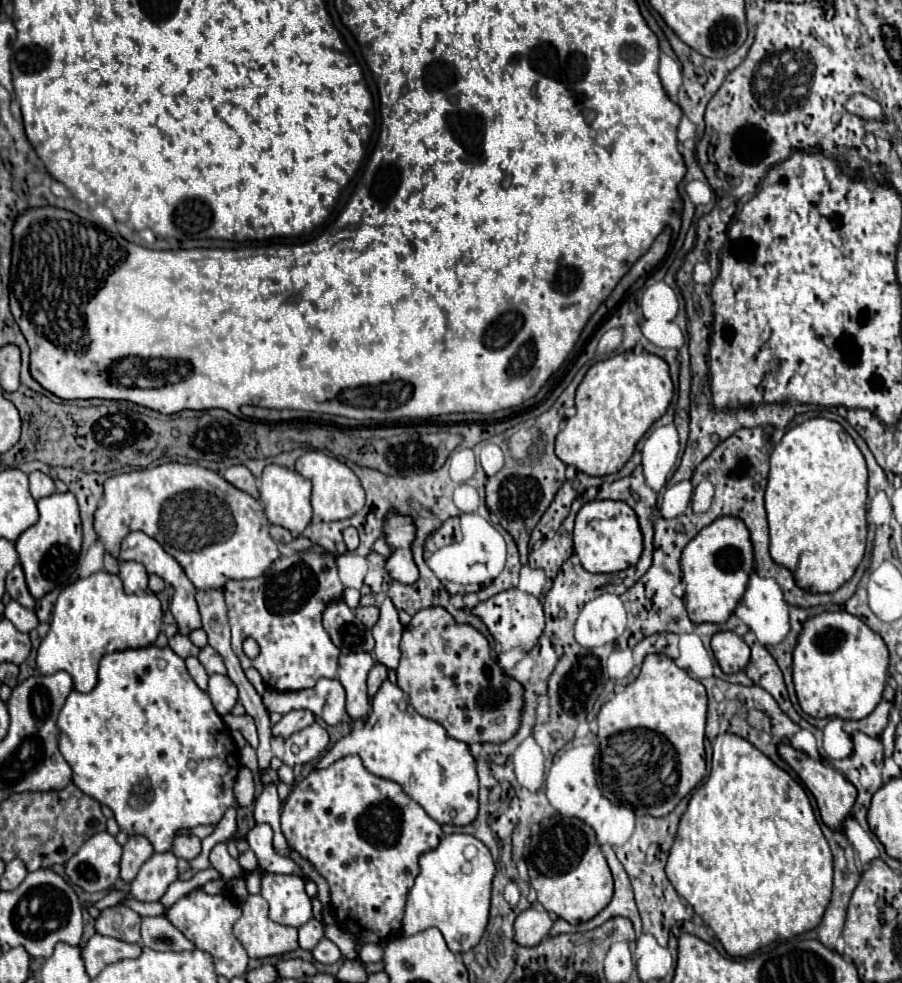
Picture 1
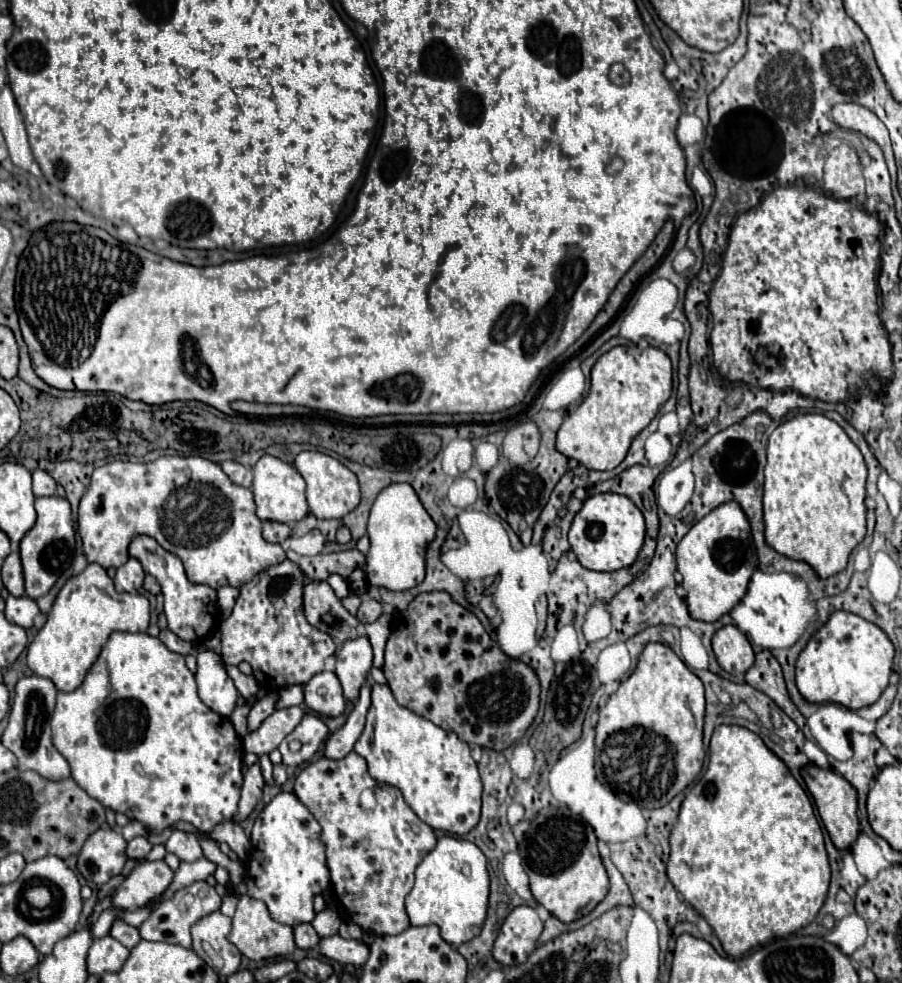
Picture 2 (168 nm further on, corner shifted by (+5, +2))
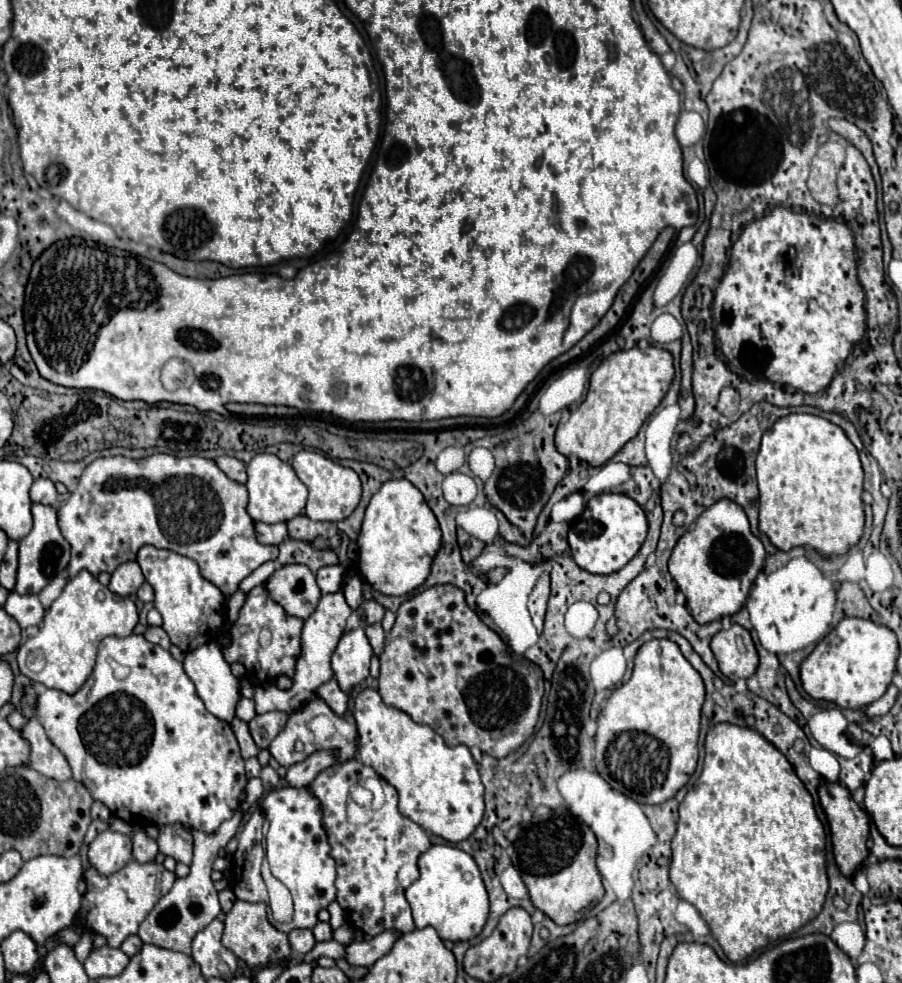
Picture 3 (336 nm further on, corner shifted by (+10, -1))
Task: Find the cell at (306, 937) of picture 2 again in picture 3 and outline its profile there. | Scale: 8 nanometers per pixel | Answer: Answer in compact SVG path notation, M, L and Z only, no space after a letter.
M296 928L296 930L292 930L292 932L288 934L288 938L290 938L290 946L292 946L292 950L298 952L298 954L306 954L306 952L310 952L310 950L314 948L314 944L316 944L316 940L314 940L314 936L312 936L312 930Z

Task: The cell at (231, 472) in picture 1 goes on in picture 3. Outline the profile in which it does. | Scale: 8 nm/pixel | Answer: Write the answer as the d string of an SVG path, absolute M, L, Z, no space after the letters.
M220 456L220 458L216 458L216 464L230 480L234 480L238 484L246 484L246 464L244 462L240 462L232 456Z

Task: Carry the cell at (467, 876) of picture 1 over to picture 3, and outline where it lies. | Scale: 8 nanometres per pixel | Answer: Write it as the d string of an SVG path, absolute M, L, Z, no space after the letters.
M450 844L430 846L418 860L420 878L406 888L406 900L412 908L416 928L432 926L448 942L476 938L488 920L488 894L480 870L470 854Z

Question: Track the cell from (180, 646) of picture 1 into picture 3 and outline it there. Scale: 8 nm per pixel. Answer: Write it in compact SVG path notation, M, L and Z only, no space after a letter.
M148 628L146 630L146 634L144 634L144 638L148 640L148 642L152 642L152 644L158 644L158 646L162 646L162 648L170 648L172 644L170 644L170 638L168 638L168 634L162 630L162 628Z

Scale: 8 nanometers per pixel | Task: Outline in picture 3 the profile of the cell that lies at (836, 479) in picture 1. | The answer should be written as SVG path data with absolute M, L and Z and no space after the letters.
M790 414L764 432L762 446L756 458L758 488L760 488L760 532L764 532L778 550L806 546L824 558L842 556L850 544L858 544L864 532L864 502L862 502L862 464L854 444L844 436L844 430L816 414Z

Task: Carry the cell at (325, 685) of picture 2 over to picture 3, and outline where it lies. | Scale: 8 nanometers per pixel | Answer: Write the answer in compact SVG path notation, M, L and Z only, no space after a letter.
M330 678L328 682L324 682L316 692L314 692L316 698L322 698L332 710L334 714L342 716L346 712L346 704L348 704L348 696L340 690L338 682L334 678Z

